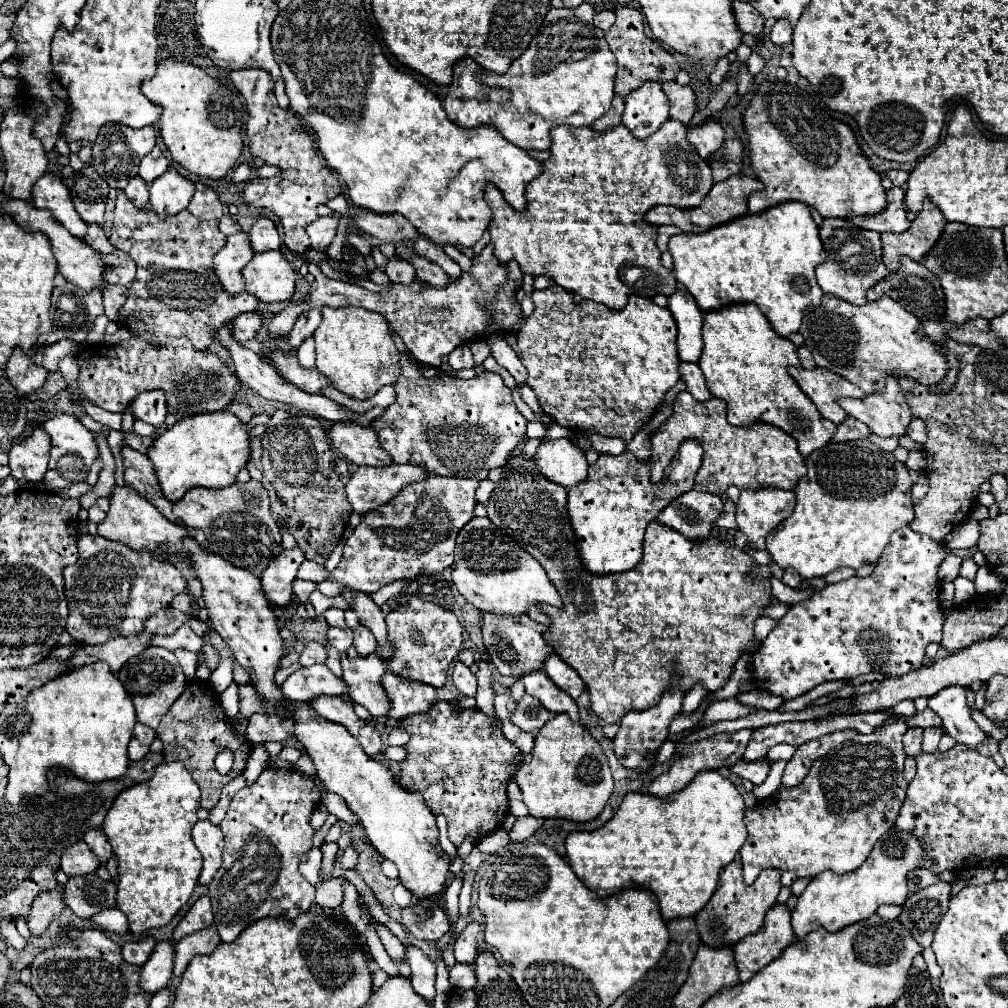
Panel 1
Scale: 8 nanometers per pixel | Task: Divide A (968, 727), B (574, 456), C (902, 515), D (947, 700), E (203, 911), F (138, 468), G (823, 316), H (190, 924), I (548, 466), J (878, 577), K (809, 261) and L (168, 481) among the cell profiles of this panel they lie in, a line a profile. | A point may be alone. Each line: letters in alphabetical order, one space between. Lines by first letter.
A D
B I
C
E H
F
G
J
K
L

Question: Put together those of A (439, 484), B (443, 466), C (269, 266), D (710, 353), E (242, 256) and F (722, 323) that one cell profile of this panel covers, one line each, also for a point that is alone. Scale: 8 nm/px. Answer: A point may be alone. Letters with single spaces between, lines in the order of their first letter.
A
B
C
D F
E

